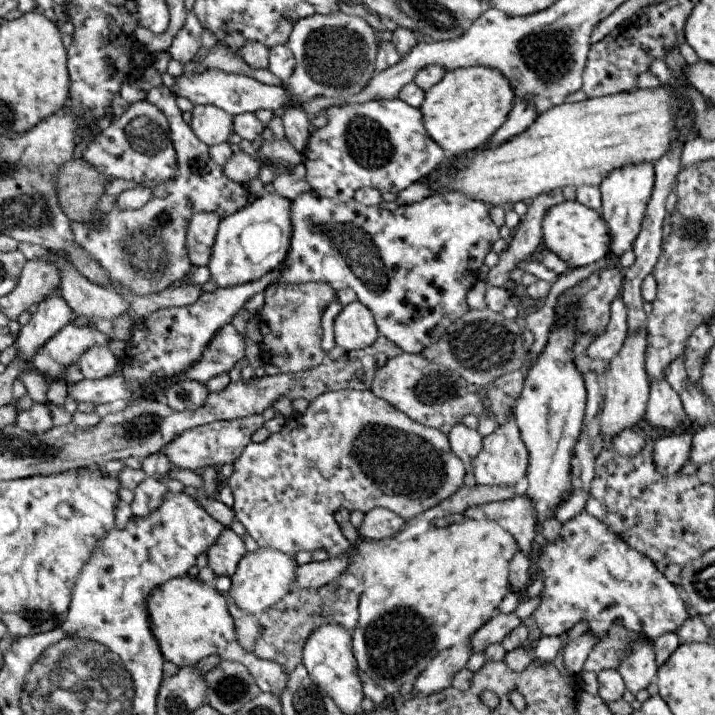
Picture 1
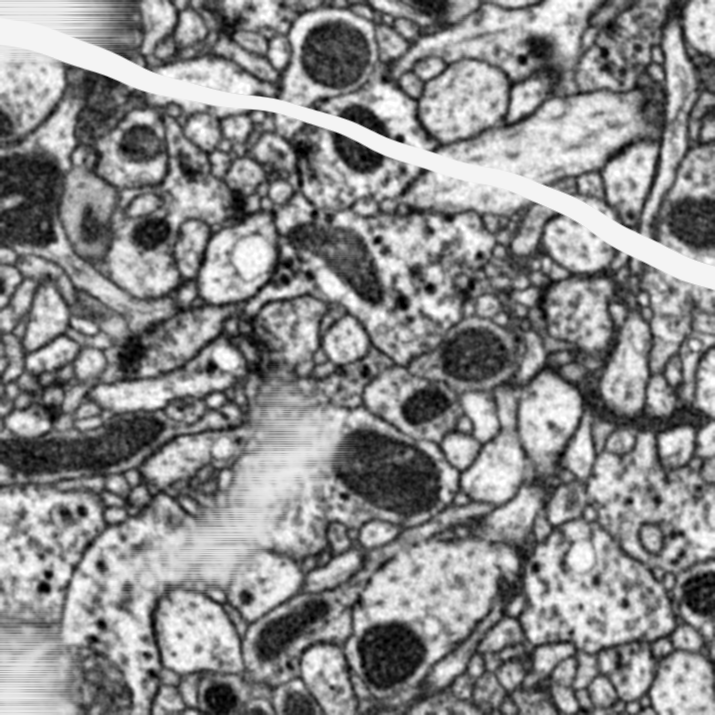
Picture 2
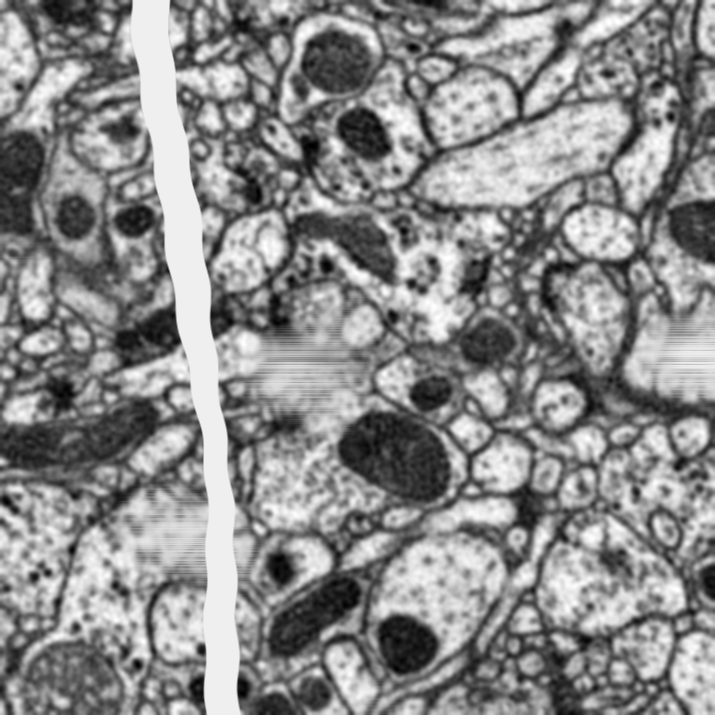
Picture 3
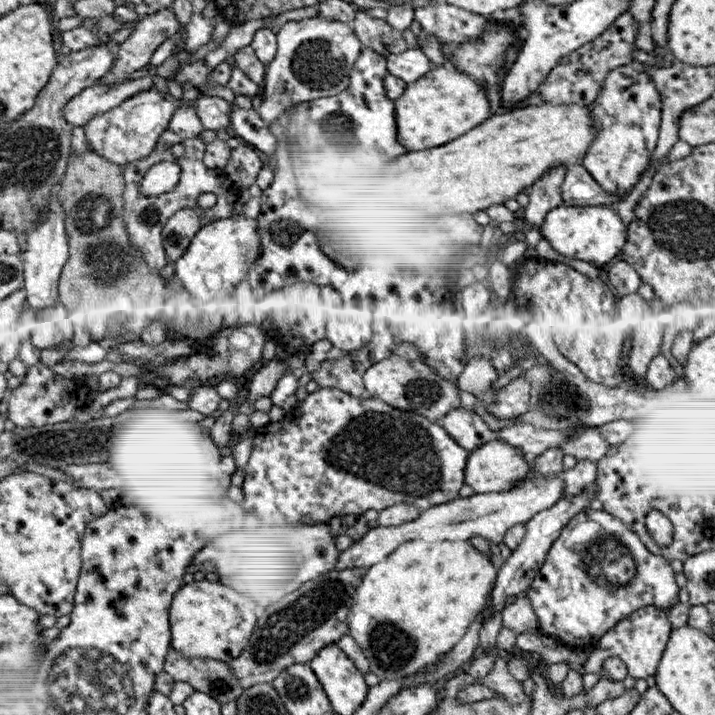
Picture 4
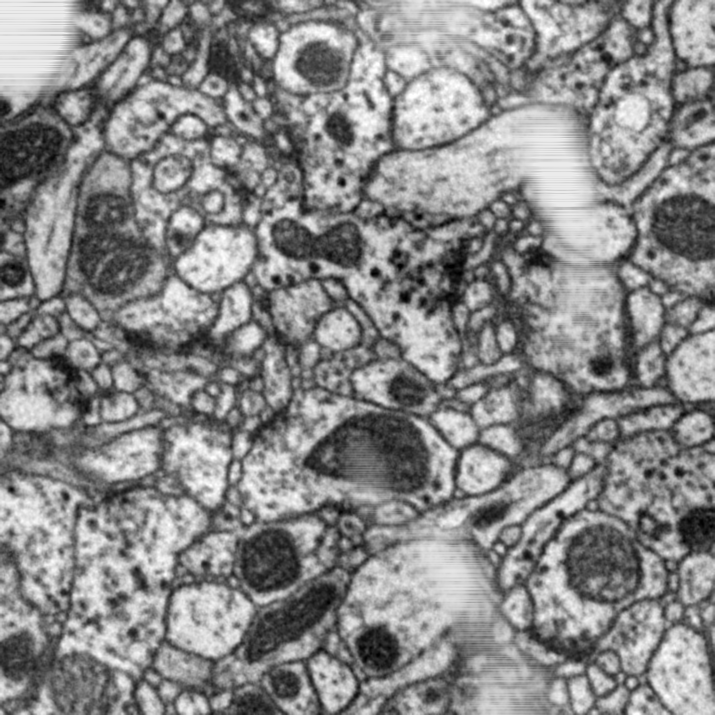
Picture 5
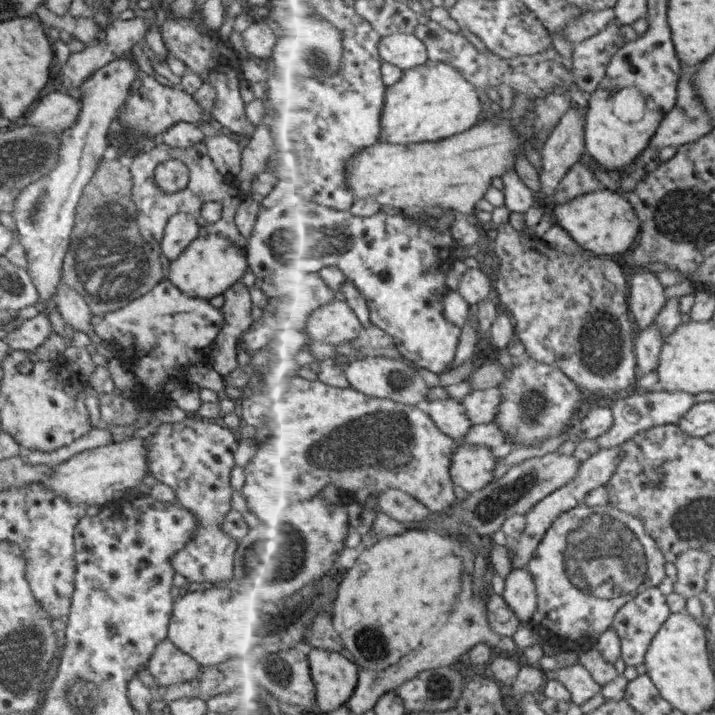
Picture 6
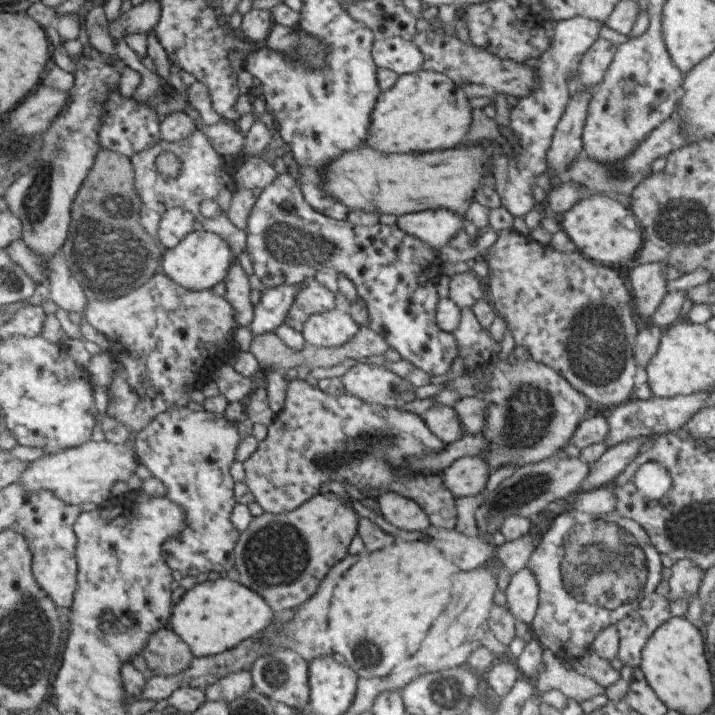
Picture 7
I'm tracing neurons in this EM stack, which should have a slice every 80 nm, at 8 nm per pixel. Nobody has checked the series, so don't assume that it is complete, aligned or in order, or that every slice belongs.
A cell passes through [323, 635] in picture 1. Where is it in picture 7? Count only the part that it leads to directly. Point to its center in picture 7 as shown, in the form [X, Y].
[334, 687]

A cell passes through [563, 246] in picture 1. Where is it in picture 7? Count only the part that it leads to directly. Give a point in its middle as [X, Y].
[603, 230]

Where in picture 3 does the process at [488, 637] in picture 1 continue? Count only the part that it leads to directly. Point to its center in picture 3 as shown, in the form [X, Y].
[525, 621]

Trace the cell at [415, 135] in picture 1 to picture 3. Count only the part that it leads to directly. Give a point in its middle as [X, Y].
[372, 144]

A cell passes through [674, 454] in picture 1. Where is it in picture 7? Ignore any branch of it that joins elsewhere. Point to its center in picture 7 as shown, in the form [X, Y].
[709, 423]

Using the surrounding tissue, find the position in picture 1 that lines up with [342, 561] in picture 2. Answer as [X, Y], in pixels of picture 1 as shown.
[347, 549]

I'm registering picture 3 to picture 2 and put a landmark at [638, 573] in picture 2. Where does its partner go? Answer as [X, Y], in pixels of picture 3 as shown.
[655, 562]

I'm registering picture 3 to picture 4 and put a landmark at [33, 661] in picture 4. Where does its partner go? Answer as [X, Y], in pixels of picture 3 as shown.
[19, 661]

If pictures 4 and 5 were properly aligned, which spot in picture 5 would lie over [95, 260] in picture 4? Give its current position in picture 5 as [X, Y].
[102, 260]

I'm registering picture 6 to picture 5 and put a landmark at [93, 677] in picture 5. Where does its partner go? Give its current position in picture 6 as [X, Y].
[93, 684]

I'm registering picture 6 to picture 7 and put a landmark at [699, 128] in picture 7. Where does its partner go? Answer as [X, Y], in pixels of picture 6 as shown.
[699, 121]

